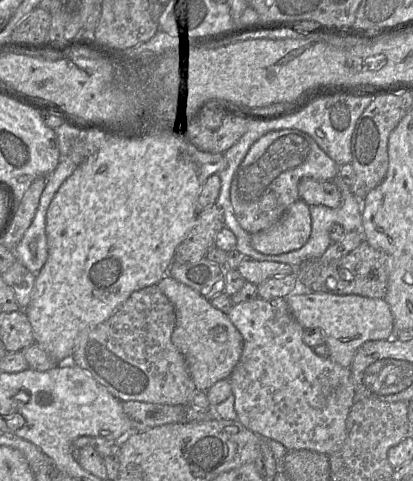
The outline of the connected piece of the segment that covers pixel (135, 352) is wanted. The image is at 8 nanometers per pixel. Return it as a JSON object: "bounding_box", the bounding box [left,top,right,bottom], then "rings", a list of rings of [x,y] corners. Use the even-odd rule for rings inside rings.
{"bounding_box":[71,285,197,405],"rings":[[[155,285],[133,292],[106,321],[84,334],[74,347],[71,361],[89,372],[120,401],[141,401],[154,404],[188,405],[197,392],[191,379],[184,356],[172,343],[171,336],[176,326],[173,304]]]}

